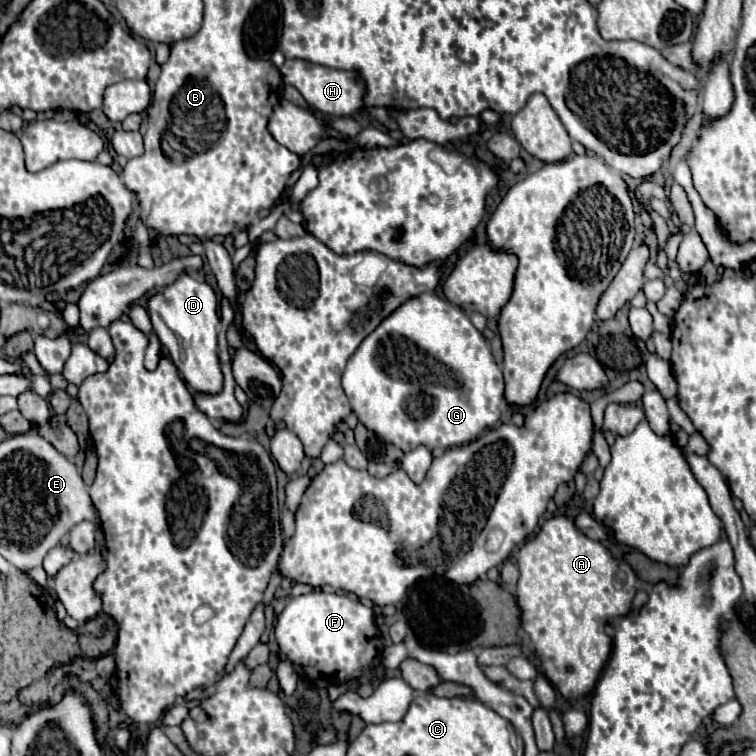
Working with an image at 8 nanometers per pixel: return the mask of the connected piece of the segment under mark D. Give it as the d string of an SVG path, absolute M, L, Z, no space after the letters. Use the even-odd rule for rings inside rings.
M181 273L165 289L149 297L147 305L153 331L171 355L171 361L181 371L183 379L193 391L219 393L223 387L223 373L217 355L217 297L215 291L193 273Z

